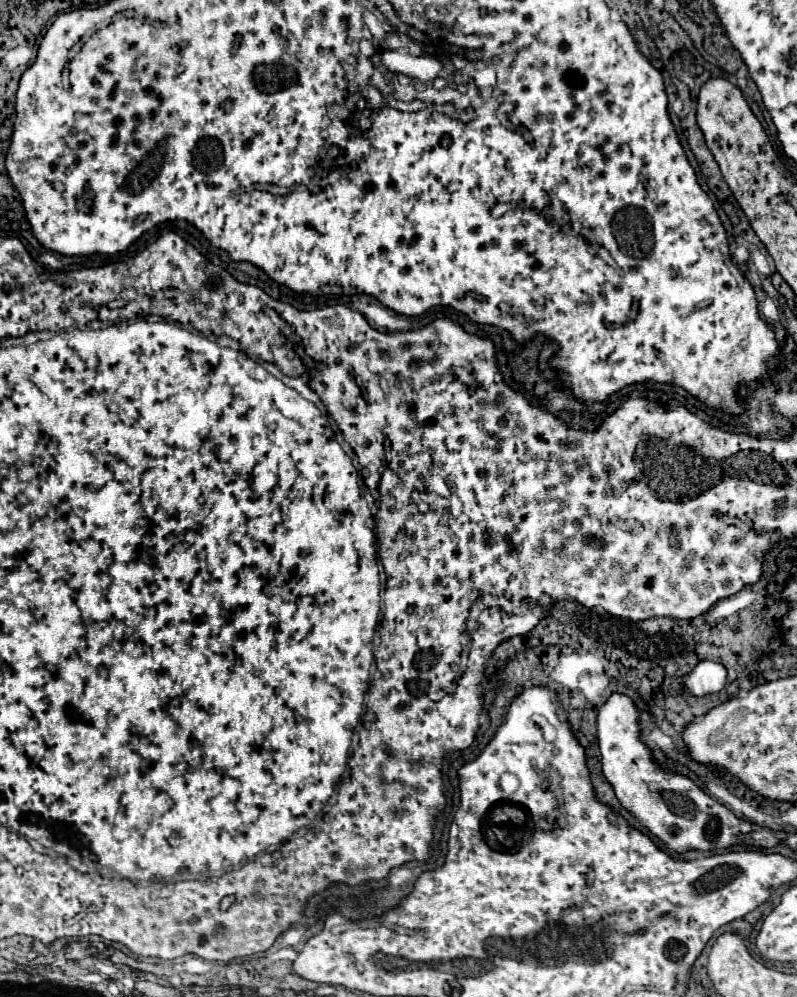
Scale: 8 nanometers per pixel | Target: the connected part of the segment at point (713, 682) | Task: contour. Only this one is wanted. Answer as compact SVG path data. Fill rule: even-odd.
M702 660L698 666L680 678L682 696L706 696L720 692L727 684L727 669L718 662Z

